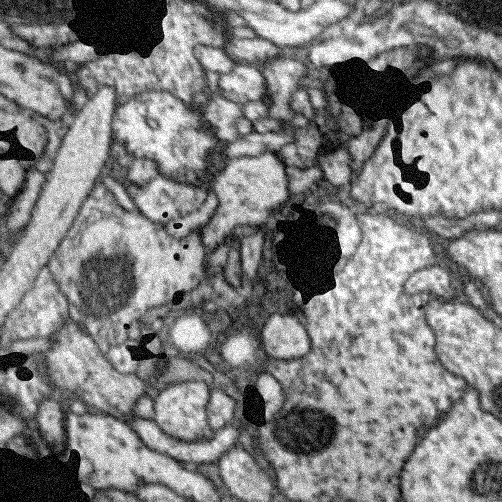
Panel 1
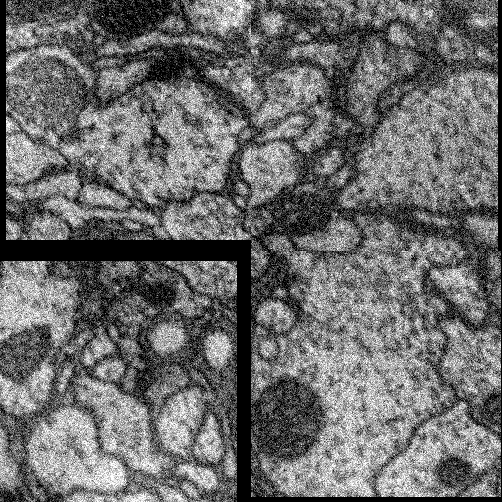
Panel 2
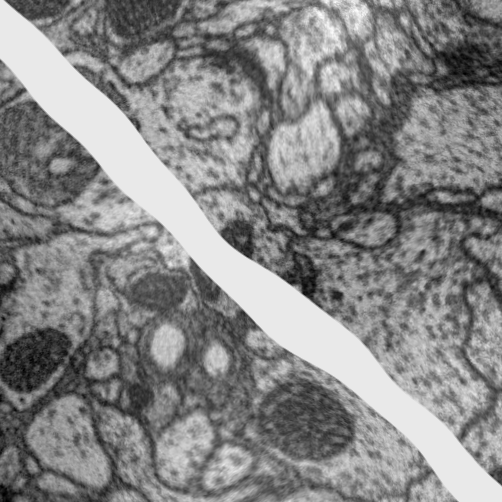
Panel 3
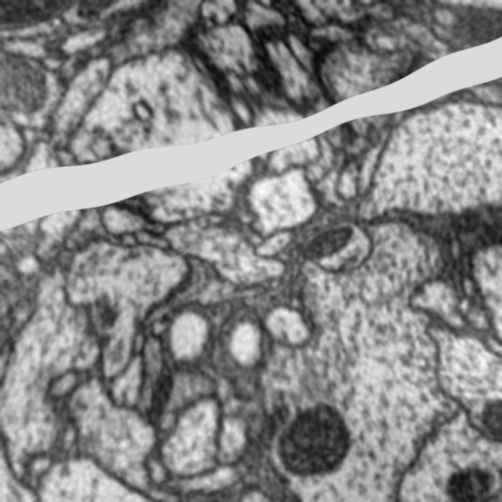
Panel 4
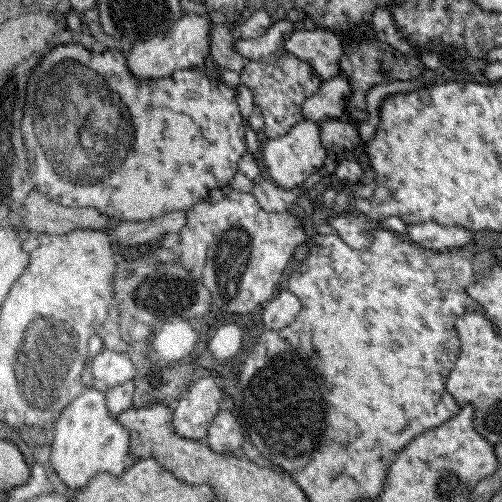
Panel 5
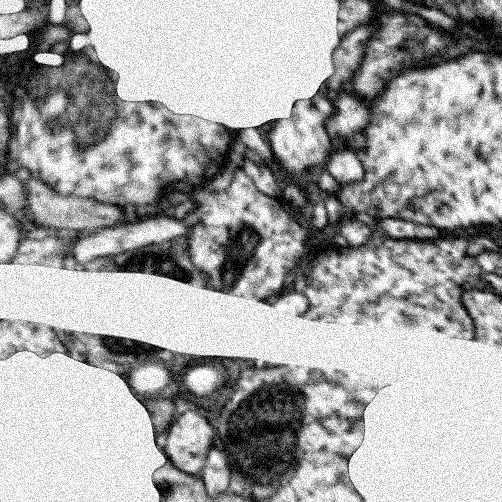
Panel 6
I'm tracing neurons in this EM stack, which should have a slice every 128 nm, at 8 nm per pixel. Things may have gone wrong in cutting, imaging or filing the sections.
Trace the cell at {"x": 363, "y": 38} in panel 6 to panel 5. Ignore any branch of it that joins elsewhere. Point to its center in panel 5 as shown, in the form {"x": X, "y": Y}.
{"x": 331, "y": 103}

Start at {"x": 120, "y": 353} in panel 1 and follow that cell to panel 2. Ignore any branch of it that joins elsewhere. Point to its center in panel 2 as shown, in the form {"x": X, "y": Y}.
{"x": 112, "y": 370}

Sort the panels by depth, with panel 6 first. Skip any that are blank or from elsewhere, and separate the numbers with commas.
6, 5, 3, 2, 4, 1

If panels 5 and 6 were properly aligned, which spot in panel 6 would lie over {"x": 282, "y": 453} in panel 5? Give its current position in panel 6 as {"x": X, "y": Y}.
{"x": 258, "y": 480}

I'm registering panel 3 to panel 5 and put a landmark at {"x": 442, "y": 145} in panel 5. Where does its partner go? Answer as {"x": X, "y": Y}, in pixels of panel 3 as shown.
{"x": 470, "y": 131}

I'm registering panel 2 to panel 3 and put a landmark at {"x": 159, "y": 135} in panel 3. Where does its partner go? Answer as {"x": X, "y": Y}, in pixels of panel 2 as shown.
{"x": 141, "y": 146}

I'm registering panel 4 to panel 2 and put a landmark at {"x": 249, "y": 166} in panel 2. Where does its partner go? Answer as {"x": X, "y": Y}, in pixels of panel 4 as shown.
{"x": 272, "y": 195}

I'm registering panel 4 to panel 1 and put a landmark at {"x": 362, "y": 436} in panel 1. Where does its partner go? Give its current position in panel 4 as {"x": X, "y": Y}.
{"x": 372, "y": 445}

